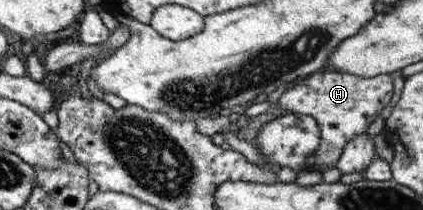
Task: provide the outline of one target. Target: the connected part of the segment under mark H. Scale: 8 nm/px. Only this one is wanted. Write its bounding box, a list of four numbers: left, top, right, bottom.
[236,72,393,171]

